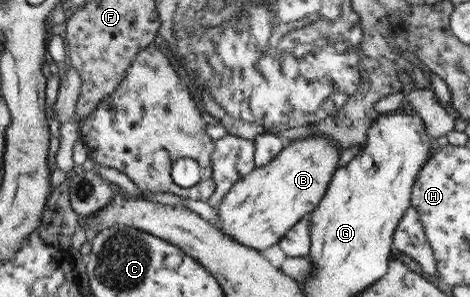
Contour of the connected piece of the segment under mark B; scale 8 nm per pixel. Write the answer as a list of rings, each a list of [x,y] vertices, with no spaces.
[[[305,137],[302,140],[286,143],[284,151],[279,153],[275,160],[265,166],[256,167],[222,198],[221,203],[217,205],[219,223],[215,227],[221,233],[233,237],[235,241],[260,252],[277,244],[299,221],[311,215],[319,203],[322,203],[321,200],[332,181],[331,175],[335,173],[337,149],[338,146],[327,137]]]

